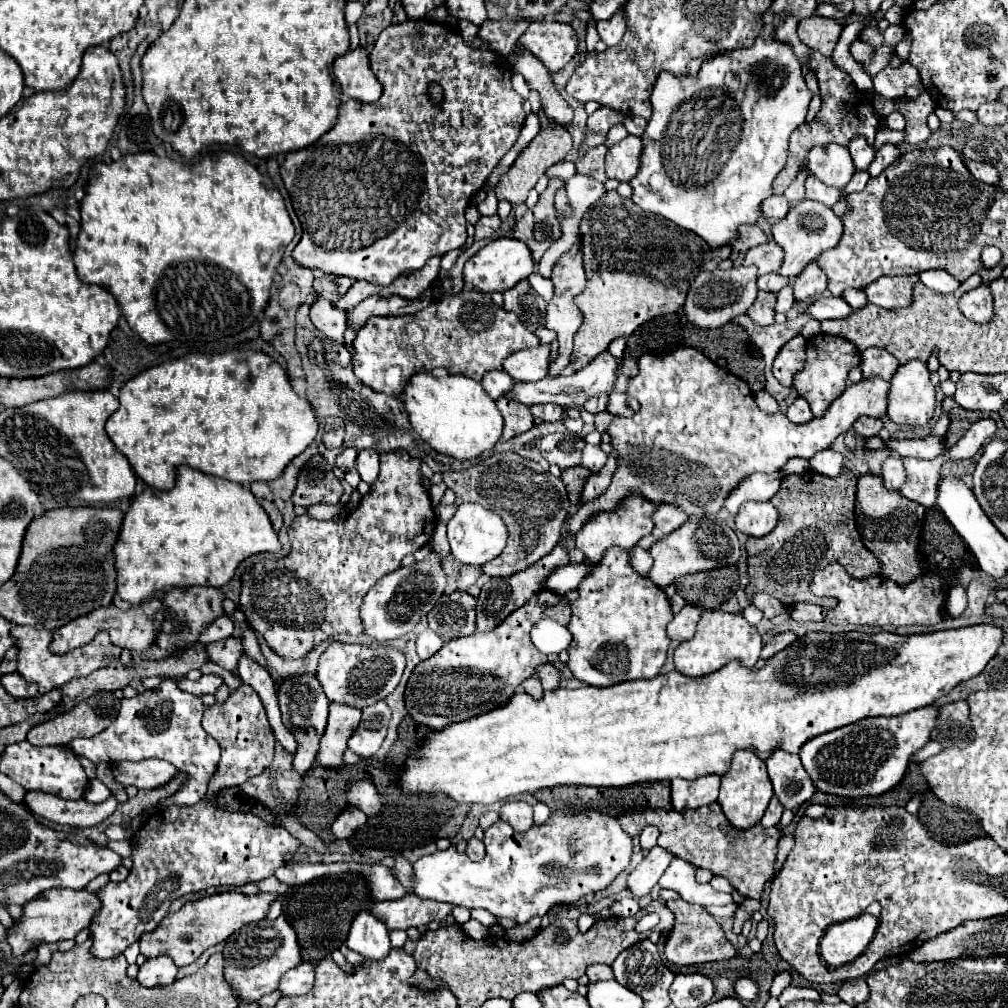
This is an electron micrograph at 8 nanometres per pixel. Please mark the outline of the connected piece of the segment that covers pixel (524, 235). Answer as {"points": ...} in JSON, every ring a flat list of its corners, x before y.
{"points":[[550,179,538,203,532,209,528,209,512,229,512,237,524,241,530,247,536,263,540,261,544,251,560,237,560,227,554,213,554,193,562,185,562,179]]}

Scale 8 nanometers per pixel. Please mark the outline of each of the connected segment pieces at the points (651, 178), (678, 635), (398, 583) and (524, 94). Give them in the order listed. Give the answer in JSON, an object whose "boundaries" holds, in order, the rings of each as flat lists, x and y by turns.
{"boundaries":[[[758,37,756,43,748,49,734,49,728,53,720,53,714,55,710,59,706,59,700,67,700,71,696,75,688,75,688,77,676,77,672,73,662,71,656,79,654,91,652,91,652,117,646,125,646,131,642,135,644,141,644,149,642,149,642,161,640,161,640,169,636,173,636,177,630,181,632,187,632,201,650,213,662,215,668,221,676,223,678,227,696,233,698,237,702,237,712,249,718,249,722,245,728,245,730,241,736,239,738,227,744,223,756,223,762,217,762,201,768,199,772,195,772,181,774,177,784,169,786,159,788,159,788,137,790,133,804,123,806,111,808,111,808,103,812,99,810,89,806,89,806,81,802,77,802,69,800,69,800,61,794,57,790,45,774,41,774,39,766,39,766,37]],[[686,605,678,615,674,615,674,619,668,623,668,637,674,641,674,643,684,643,688,641,690,637,694,637,696,633,696,623,702,615,702,609,698,607,692,607,692,605]],[[432,551,426,561,416,563,414,567,402,567,394,573,384,575,364,597,360,607,360,619,364,625,364,633,374,639,374,643,382,645,388,639,406,637,418,621,434,607,436,599,442,595,446,587,446,577,442,571,442,563,438,555]],[[514,73,514,75,512,75,512,87,514,87,514,91,516,91,524,101,528,99,528,91,530,91,530,89,528,89,528,85,526,85,526,81,524,81,524,77,522,77,520,73]]]}

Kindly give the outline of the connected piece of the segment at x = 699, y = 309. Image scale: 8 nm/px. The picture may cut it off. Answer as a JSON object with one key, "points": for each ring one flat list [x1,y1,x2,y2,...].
{"points":[[732,267,730,271,702,271,690,285,686,303,684,303,684,315,692,325,698,325,700,329,716,329,726,323,730,323,734,317,746,313,746,309,756,299,756,267]]}

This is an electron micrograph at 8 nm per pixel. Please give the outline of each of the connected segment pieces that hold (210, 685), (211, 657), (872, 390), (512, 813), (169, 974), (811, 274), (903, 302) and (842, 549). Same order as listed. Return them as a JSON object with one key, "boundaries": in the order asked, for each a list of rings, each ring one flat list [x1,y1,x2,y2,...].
{"boundaries":[[[202,675,198,681,190,681,190,679,182,677,182,679,176,679,176,685,180,689,190,691,190,693,196,693,200,697,204,693,214,693,222,685,222,679,216,677,216,675]],[[228,637,226,641,214,641,210,645,206,645,206,653,208,653,208,661,234,671,238,665,238,657,242,655,242,641,238,637]],[[694,347,674,349,668,355,642,355,638,361,638,375,628,381,626,389,626,395,634,397,640,403,640,409,632,417,614,417,612,423,608,425,608,435,612,437,612,447,618,455,616,457,618,467,604,493,600,493,592,501,582,503,576,511,568,513,566,539,562,547,570,551,574,547,576,533,590,517,602,511,620,509,626,497,630,497,630,493,640,493,648,501,654,501,656,505,658,503,682,505,682,511,690,519,718,513,724,507,730,489,734,489,738,481,744,481,754,473,766,473,766,475,776,473,792,457,810,459,814,453,828,449,832,441,838,435,846,433,850,425,862,415,884,417,888,389,890,383,882,381,880,377,848,385,844,393,832,401,832,405,826,409,822,417,814,417,804,425,796,425,788,421,788,417,780,411,772,415,760,411,748,385,740,377,736,377,724,367,718,367,714,361,710,361,702,351]],[[508,801,500,809,500,819,510,823,516,831,528,831,534,821,532,821,532,805,524,801]],[[152,957,146,959,146,963,140,967,138,971,138,981,146,987,154,987,154,985,168,985,170,981,176,979,178,967,170,961,170,957]],[[818,263,806,265,806,269,794,279,794,297,798,301,810,301,822,295,826,289,826,273,818,267]],[[918,275,904,277,880,277,878,281,866,285,866,297,872,297,872,303,884,309,908,307,912,303,912,287,918,283]],[[844,469,838,477,828,477,820,475,816,471,806,471,804,475,786,475,782,479,782,485,772,499,772,505,780,513,780,521,774,527,772,533,760,539,748,539,746,543,746,553,748,553,748,585,746,585,746,595,752,599,756,593,768,593,776,599,780,599,784,605,794,605,794,603,816,603,820,605,820,599,812,595,810,591,810,581,816,571,824,569,830,563,838,563,846,569,846,573,854,579,866,579,870,575,880,575,880,565,878,559,864,547,860,541,860,535,854,525,854,495,856,495,856,475,848,469]]]}

